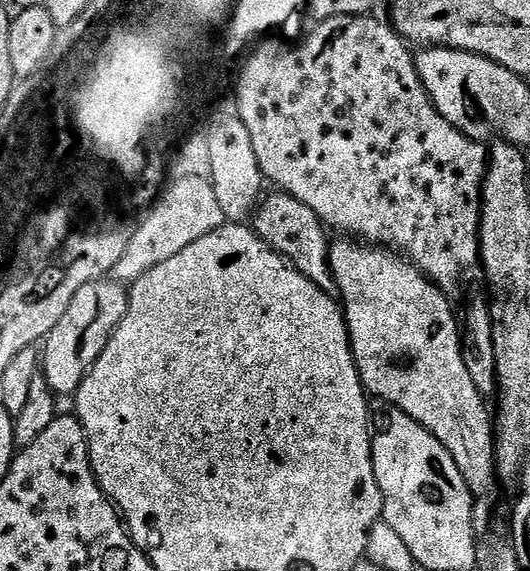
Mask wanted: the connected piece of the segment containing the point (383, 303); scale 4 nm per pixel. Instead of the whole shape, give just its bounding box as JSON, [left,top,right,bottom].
[328,236,500,536]

